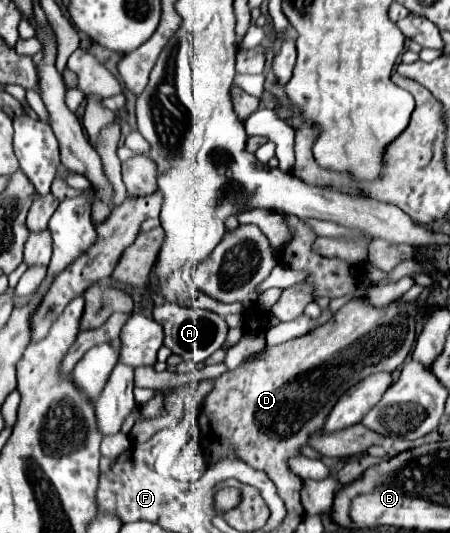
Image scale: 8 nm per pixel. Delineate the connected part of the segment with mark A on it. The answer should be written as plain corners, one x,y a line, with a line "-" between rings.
170,302
154,306
152,318
164,328
164,346
194,364
204,362
210,354
220,350
222,346
212,346
212,342
224,340
224,336
228,332
228,326
222,322
222,318
218,314
208,312
208,310
194,310
194,308
186,308
186,306
178,306
178,304
170,304

